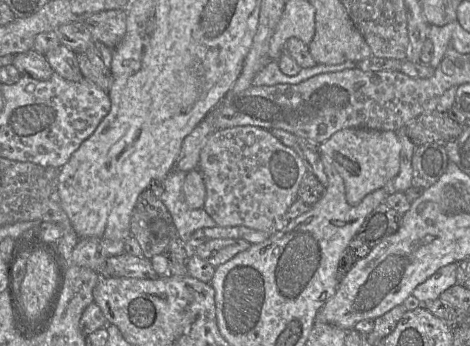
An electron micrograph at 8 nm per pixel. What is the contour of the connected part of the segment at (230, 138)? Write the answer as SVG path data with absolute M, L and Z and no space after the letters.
M256 126L216 130L201 150L197 169L202 174L206 187L203 209L217 226L245 226L267 234L280 231L290 221L287 211L298 199L300 184L308 172L301 157L291 147L284 145L269 130Z

